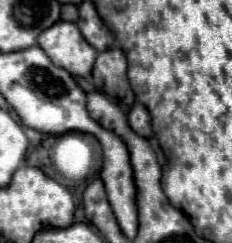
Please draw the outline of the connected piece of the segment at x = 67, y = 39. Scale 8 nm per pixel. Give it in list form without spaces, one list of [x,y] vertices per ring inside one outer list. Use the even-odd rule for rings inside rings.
[[[56,21],[38,35],[38,45],[56,67],[66,69],[74,77],[88,77],[96,59],[96,49],[80,35],[76,23]]]

